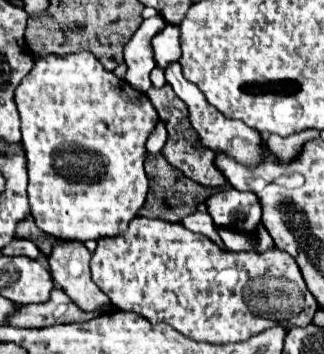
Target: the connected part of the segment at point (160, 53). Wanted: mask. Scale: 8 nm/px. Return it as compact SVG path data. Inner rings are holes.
M168 24L160 34L154 36L152 40L154 48L154 62L158 68L166 70L168 64L176 62L180 58L180 32L178 26Z

